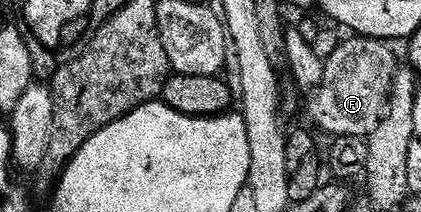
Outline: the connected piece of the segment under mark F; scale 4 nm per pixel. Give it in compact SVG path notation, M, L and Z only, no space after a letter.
M346 37L341 40L332 53L332 57L324 60L326 68L322 83L309 92L306 103L306 115L322 131L327 131L330 137L347 135L348 137L360 137L366 139L378 126L390 107L390 94L396 73L400 69L400 63L394 56L394 51L389 42L381 39L367 39L365 37Z

